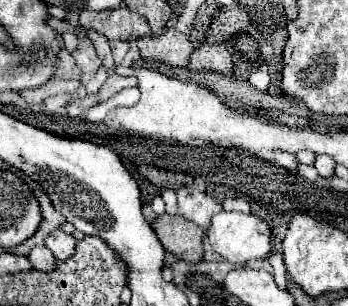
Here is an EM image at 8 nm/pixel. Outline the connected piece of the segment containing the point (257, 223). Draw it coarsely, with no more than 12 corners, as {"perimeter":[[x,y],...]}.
{"perimeter":[[219,212],[209,244],[231,264],[267,260],[271,224],[255,214]]}

